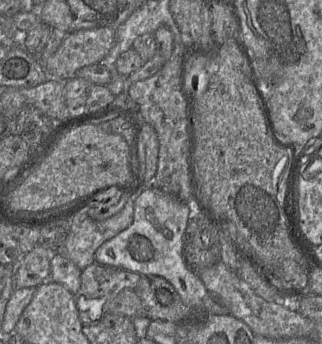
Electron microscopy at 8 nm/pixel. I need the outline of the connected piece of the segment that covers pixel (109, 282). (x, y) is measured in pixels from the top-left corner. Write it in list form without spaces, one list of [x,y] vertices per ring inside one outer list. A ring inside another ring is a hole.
[[[94,262],[81,272],[81,285],[75,294],[79,319],[83,325],[98,323],[110,302],[124,289],[134,289],[141,275],[122,268]]]

